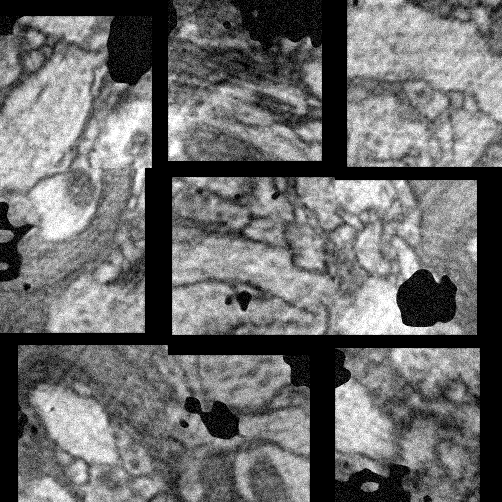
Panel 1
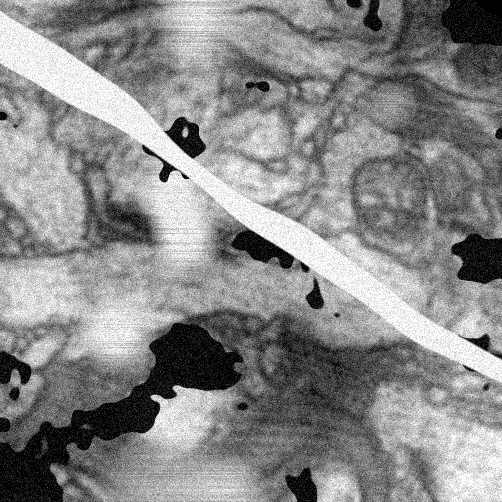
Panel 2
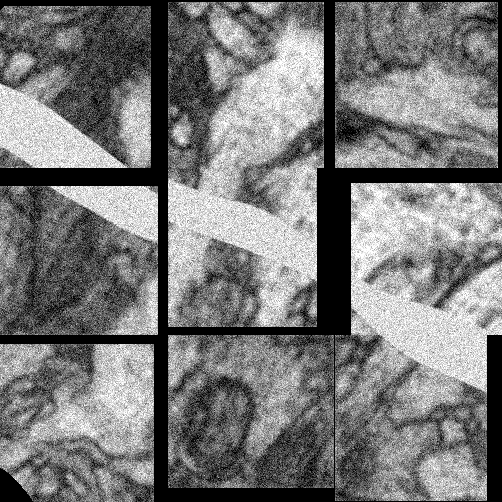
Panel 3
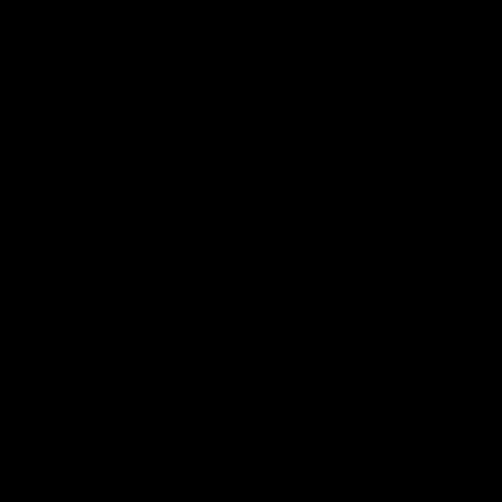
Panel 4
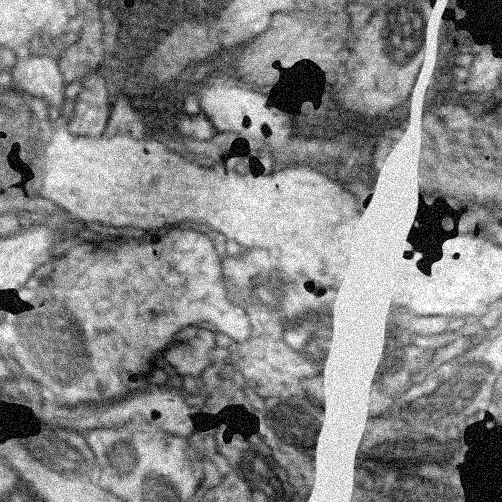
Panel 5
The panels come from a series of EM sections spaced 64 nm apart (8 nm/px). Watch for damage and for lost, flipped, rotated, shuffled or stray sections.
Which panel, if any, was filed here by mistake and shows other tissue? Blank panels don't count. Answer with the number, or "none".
none

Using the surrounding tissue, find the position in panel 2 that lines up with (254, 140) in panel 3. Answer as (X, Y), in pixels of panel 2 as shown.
(160, 279)

